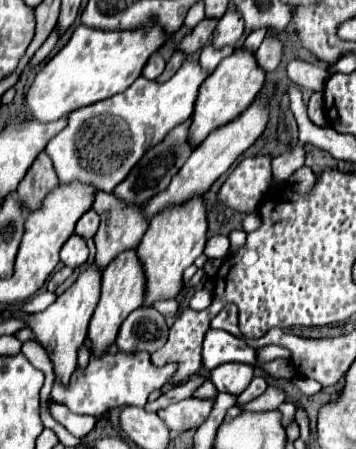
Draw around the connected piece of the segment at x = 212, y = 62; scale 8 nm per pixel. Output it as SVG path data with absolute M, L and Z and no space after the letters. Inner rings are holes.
M207 44L207 46L201 50L201 54L199 54L199 64L203 66L205 72L211 74L211 72L219 66L219 62L221 62L223 58L231 56L235 50L237 50L237 48L233 48L233 46L225 46L223 50L215 50L211 44Z

